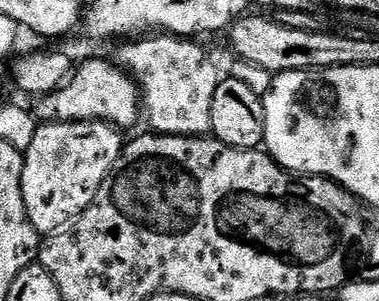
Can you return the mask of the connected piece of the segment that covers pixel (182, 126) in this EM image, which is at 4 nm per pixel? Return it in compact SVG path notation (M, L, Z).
M157 33L152 37L137 37L120 44L115 63L133 79L140 92L144 122L149 122L159 135L195 135L205 137L213 130L211 125L211 101L215 101L215 89L219 82L213 59L200 47L200 42L189 37Z

